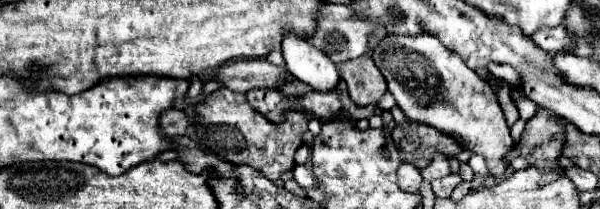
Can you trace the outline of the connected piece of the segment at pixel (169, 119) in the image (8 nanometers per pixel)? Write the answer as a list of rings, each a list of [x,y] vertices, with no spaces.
[[[170,109],[168,113],[164,113],[164,117],[160,119],[160,129],[166,135],[166,131],[176,131],[176,137],[184,137],[190,131],[190,121],[186,117],[184,111],[180,109]]]

